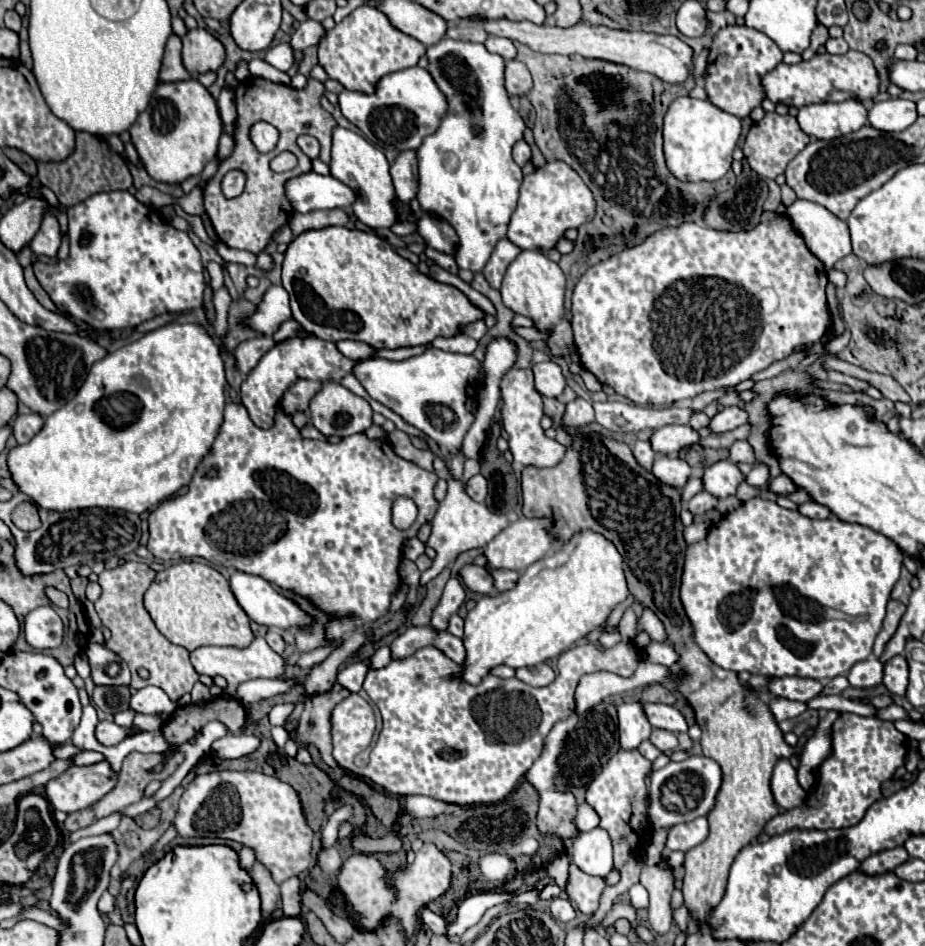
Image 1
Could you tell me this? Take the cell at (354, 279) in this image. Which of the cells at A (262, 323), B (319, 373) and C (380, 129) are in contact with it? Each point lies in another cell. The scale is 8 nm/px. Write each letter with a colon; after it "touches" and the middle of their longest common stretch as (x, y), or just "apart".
A: touches (289, 299)
B: touches (323, 339)
C: apart

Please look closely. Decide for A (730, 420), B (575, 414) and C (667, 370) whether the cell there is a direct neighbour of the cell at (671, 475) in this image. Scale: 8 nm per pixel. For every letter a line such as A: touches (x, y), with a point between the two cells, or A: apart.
A: apart
B: apart
C: apart

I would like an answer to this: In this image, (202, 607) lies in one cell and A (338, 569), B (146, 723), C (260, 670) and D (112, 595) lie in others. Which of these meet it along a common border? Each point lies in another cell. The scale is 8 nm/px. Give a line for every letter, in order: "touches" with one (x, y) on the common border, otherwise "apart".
A: touches (180, 560)
B: apart
C: touches (223, 646)
D: touches (154, 621)

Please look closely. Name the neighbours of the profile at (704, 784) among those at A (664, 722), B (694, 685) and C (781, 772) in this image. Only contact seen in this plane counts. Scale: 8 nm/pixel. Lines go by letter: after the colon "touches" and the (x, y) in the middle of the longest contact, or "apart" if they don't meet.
A: apart
B: touches (721, 778)
C: apart

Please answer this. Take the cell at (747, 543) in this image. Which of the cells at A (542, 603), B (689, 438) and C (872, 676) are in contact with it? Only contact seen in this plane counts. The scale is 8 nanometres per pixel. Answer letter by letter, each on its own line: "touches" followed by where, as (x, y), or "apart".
A: apart
B: apart
C: touches (856, 663)

